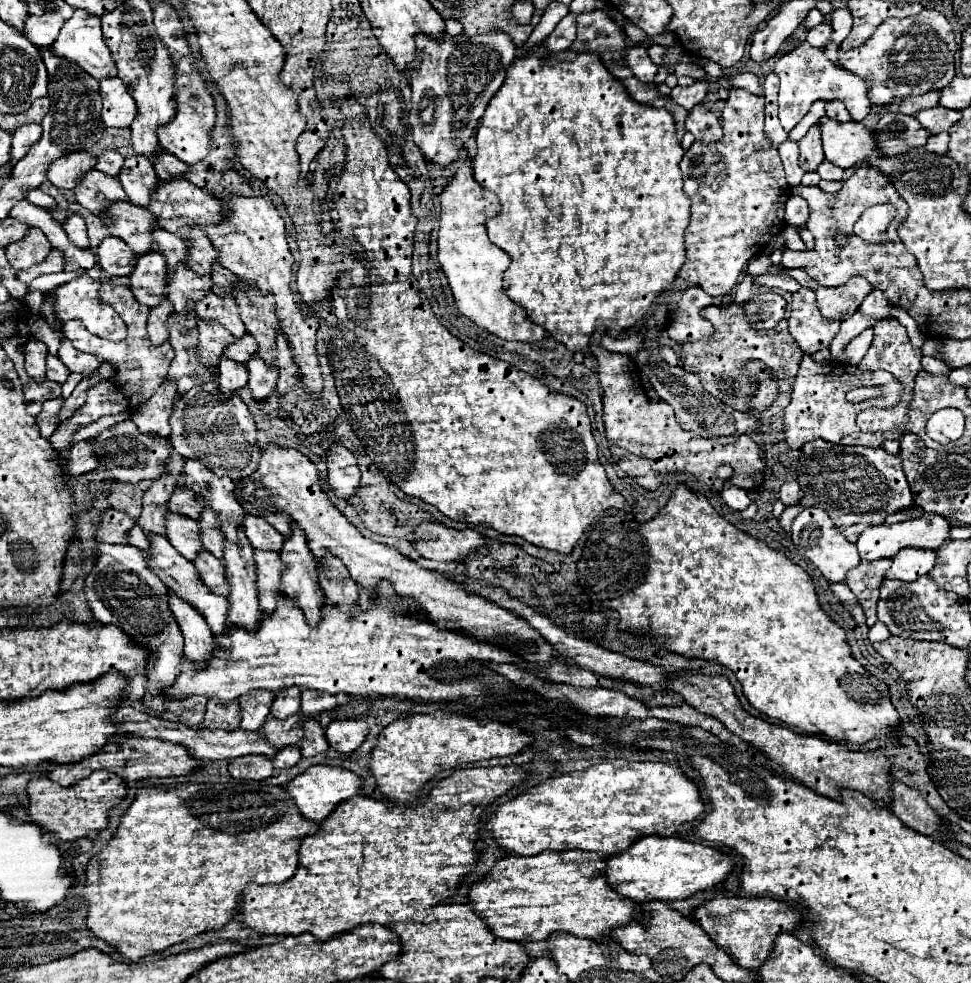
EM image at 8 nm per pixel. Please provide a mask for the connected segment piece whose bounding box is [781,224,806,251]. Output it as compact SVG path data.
M786 224L784 230L781 232L781 235L785 238L786 247L788 247L788 249L794 251L803 251L806 249L805 244L801 240L798 232L796 232L794 226Z

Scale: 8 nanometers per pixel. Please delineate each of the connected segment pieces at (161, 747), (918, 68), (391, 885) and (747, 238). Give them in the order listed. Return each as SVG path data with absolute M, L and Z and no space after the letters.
M113 736L103 750L83 758L81 762L75 764L57 764L57 768L49 774L51 780L59 782L61 786L69 786L75 784L77 780L87 778L93 770L103 768L109 770L117 776L121 776L127 782L135 782L135 780L143 780L143 778L163 778L163 776L183 776L187 772L195 770L195 762L193 758L187 754L187 750L179 744L171 744L171 742L163 742L157 740L157 746L153 748L153 740L149 738L137 738L137 736Z
M923 8L917 16L887 18L865 44L851 52L837 52L839 64L865 80L867 98L873 104L891 104L899 98L945 88L955 76L955 50L955 34L947 18L937 10Z
M465 768L457 770L435 784L425 796L425 804L417 808L391 806L371 796L351 796L341 802L319 826L319 832L299 840L299 866L293 878L283 884L249 884L243 890L239 920L243 926L259 934L313 934L319 940L329 940L333 934L355 928L357 924L389 926L397 920L411 920L423 910L445 902L455 894L461 878L477 860L477 826L487 804L505 794L511 786L525 778L525 770L509 768Z
M731 88L729 98L723 108L723 138L715 144L693 142L681 160L683 172L683 192L691 198L691 222L685 230L685 250L687 260L679 270L679 276L689 282L701 286L711 296L725 296L737 284L743 268L749 260L764 252L771 238L773 226L779 224L779 206L783 214L783 206L791 194L789 184L785 180L785 172L781 166L781 158L777 150L769 144L763 132L765 118L765 98L759 94L749 94L741 88Z

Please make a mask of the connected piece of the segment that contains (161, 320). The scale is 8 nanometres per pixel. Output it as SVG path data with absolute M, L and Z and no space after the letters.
M163 298L155 308L149 308L149 320L147 320L147 332L153 342L165 342L169 338L165 328L165 318L171 316L175 310L167 298Z

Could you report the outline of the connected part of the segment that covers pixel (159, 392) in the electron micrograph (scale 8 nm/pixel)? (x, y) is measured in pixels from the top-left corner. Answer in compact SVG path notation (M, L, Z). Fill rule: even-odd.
M169 378L163 380L161 386L155 390L155 394L133 412L131 420L137 424L141 432L153 432L155 436L167 438L171 434L169 416L175 394L177 394L177 384Z

